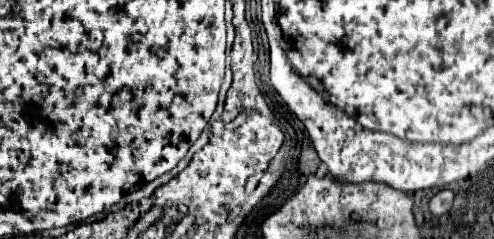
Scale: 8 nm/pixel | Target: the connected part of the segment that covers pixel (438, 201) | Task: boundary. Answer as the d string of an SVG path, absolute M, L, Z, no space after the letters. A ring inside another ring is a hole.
M439 190L431 200L429 200L429 212L435 216L447 214L451 210L453 202L453 192L451 190Z

